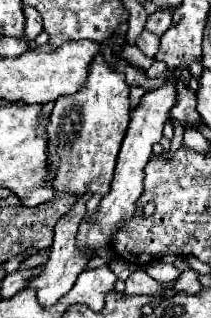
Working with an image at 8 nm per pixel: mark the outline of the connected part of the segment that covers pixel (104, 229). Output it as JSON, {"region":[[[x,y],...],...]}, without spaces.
{"region":[[[180,68],[174,70],[174,74],[156,90],[150,90],[142,96],[140,104],[132,110],[132,120],[126,132],[126,138],[122,142],[120,154],[118,154],[118,162],[116,162],[116,170],[114,170],[114,180],[112,180],[112,188],[110,192],[100,200],[98,210],[84,218],[80,224],[80,236],[78,242],[82,248],[90,250],[92,256],[98,248],[106,248],[110,244],[110,234],[114,234],[114,230],[118,230],[118,226],[122,226],[122,222],[128,222],[134,214],[134,204],[140,198],[142,190],[144,190],[144,166],[148,164],[150,156],[152,156],[152,146],[162,138],[162,126],[166,120],[170,120],[170,110],[172,106],[176,106],[176,86],[178,80],[182,80],[186,86],[190,84],[192,76],[190,70]]]}

